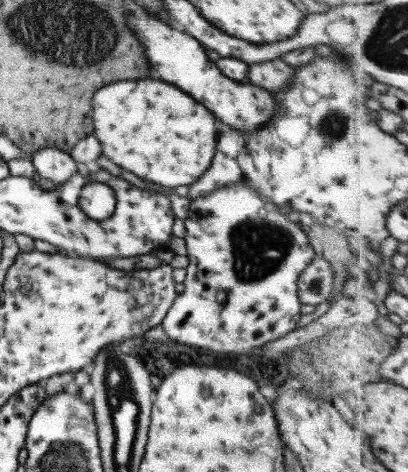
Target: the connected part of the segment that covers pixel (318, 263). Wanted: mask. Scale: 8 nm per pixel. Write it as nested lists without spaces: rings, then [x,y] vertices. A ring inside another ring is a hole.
[[[314,257],[297,278],[297,297],[303,305],[324,302],[334,286],[333,268],[323,258]]]

